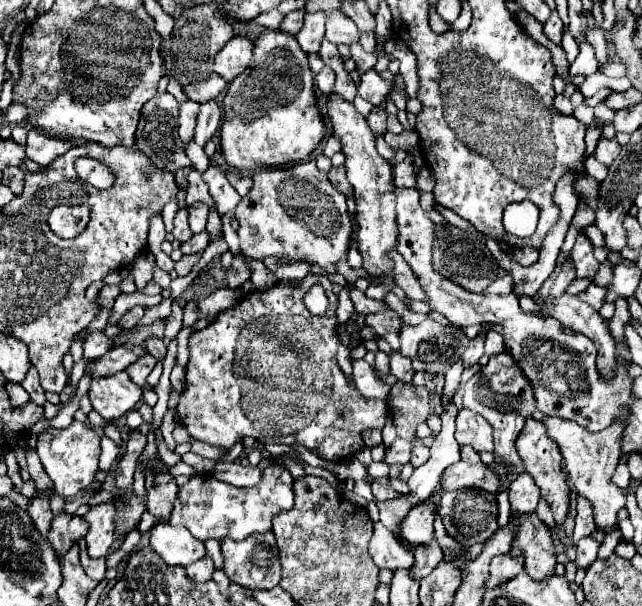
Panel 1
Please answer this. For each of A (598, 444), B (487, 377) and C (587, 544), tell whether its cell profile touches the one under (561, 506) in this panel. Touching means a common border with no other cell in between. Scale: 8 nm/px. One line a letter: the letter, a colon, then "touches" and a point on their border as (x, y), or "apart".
A: touches (560, 453)
B: touches (516, 439)
C: apart

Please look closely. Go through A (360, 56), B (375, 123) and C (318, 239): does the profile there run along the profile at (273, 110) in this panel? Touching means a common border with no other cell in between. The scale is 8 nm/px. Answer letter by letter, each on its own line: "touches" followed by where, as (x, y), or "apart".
A: apart
B: apart
C: touches (263, 167)

